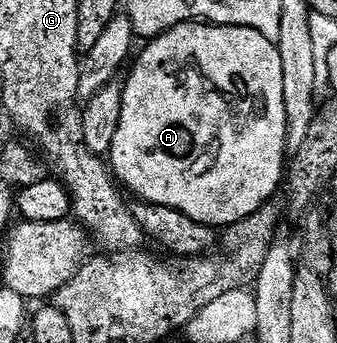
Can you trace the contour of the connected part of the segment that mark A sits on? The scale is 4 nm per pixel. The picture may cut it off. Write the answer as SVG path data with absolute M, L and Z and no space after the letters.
M182 23L171 31L165 31L145 44L142 56L134 63L130 76L124 79L122 108L116 137L108 156L108 166L123 188L135 191L143 204L171 207L186 214L193 222L206 224L209 228L225 229L239 223L267 206L284 183L284 168L288 163L286 149L286 114L284 113L284 65L280 61L275 40L243 27L220 27L208 23Z

